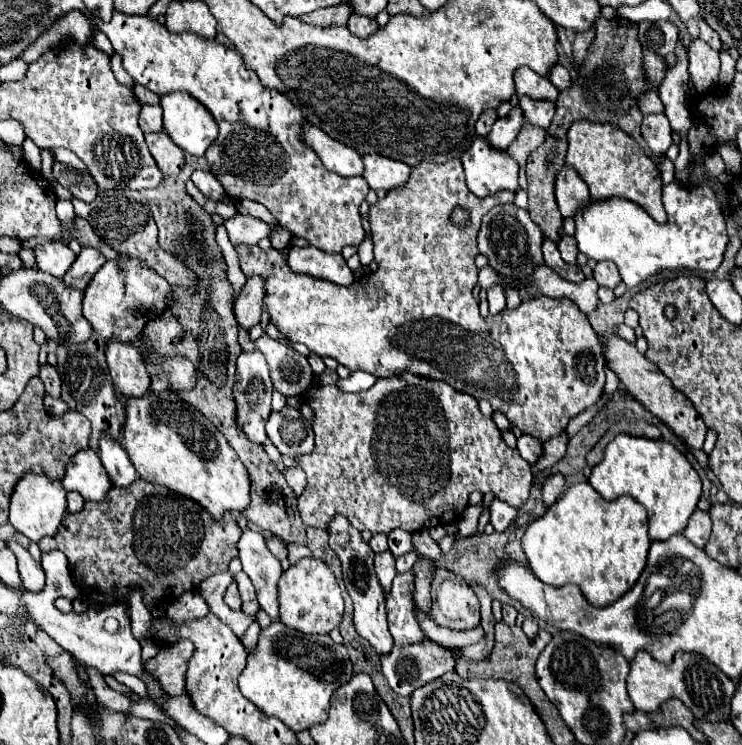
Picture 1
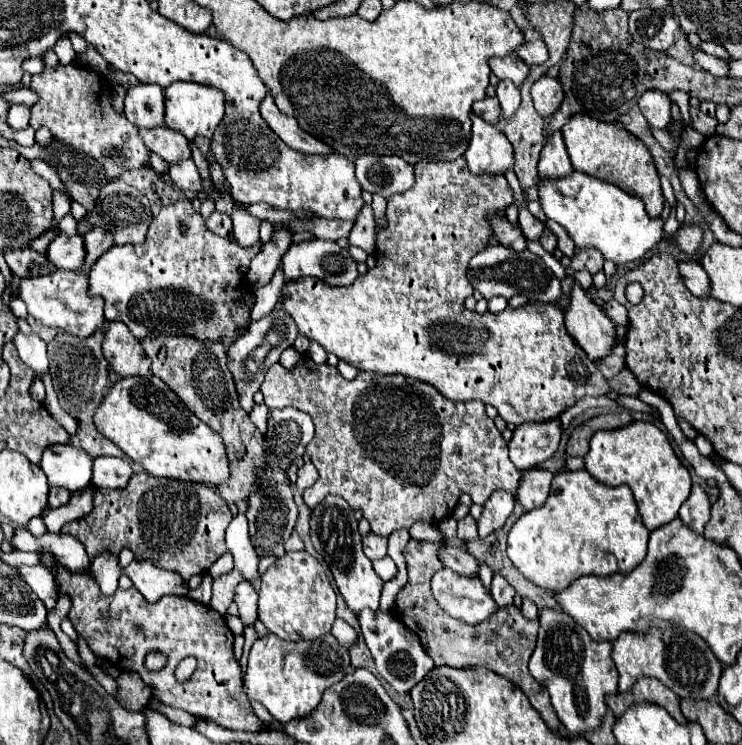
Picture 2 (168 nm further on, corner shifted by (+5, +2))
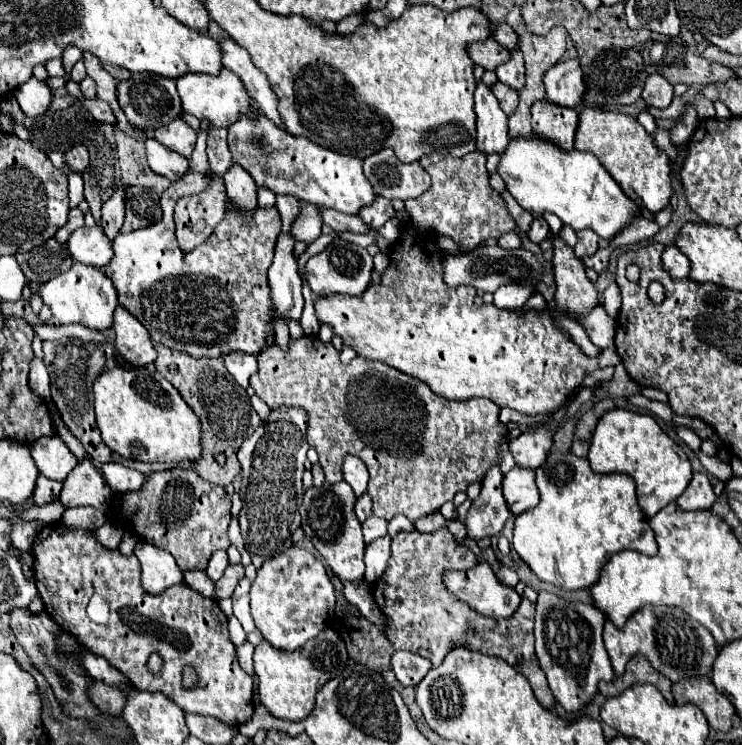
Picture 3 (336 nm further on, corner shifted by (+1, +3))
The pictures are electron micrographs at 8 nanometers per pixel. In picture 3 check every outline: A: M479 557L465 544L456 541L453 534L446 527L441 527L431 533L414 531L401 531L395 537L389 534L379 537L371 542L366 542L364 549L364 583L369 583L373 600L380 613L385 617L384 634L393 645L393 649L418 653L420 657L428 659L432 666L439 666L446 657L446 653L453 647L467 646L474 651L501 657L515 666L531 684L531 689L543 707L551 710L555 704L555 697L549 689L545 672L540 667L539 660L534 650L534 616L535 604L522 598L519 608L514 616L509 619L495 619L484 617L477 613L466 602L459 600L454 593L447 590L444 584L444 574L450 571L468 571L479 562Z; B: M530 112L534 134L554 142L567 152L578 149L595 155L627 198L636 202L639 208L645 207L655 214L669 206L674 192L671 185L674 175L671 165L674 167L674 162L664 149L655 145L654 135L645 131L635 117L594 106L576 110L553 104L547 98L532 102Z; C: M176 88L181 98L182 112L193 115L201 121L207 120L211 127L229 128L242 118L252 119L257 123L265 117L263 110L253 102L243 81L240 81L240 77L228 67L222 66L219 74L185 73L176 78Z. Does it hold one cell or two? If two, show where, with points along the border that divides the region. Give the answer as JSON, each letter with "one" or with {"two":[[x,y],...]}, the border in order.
{"A":{"two":[[392,537],[389,543],[390,554],[386,567],[375,580],[369,583]]},"B":{"two":[[579,110],[574,134],[574,148]]},"C":"one"}

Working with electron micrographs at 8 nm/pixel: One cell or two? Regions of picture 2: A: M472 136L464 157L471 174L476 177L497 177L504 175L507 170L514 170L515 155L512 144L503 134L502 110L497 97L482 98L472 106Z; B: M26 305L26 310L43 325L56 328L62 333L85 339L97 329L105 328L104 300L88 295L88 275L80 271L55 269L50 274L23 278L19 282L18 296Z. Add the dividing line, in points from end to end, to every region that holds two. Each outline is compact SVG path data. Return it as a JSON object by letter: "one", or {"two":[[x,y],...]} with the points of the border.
{"A":{"two":[[472,113],[476,113],[484,121],[489,121],[500,128]]},"B":"one"}

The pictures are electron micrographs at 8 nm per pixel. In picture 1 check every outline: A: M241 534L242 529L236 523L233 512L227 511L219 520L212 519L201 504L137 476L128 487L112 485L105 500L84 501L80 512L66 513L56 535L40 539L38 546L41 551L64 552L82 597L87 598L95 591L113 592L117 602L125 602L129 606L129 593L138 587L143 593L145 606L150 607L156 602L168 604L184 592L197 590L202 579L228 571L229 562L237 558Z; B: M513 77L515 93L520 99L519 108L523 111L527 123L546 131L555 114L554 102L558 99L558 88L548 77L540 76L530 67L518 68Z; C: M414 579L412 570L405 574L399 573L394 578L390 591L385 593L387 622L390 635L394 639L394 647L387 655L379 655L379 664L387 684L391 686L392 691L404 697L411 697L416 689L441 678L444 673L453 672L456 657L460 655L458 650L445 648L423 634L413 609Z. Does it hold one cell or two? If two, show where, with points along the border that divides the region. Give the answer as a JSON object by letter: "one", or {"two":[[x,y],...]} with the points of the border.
{"A":"one","B":{"two":[[518,96],[526,94],[532,98],[547,98],[553,102]]},"C":{"two":[[424,637],[418,642],[404,646],[394,644]]}}

